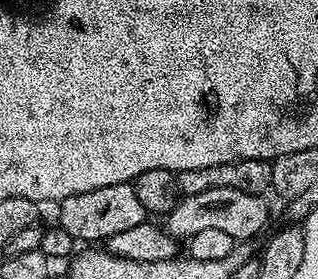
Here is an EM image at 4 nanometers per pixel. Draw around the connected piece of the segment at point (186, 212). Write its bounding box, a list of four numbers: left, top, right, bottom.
[164,187,270,243]

